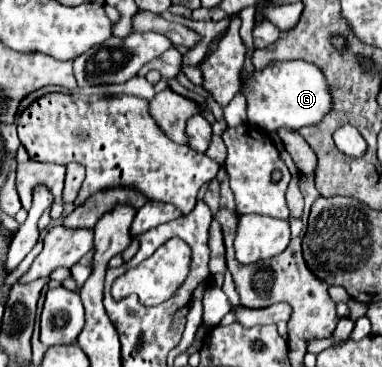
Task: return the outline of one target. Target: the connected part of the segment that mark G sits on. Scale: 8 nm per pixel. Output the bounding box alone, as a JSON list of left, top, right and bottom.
[240,61,330,135]

